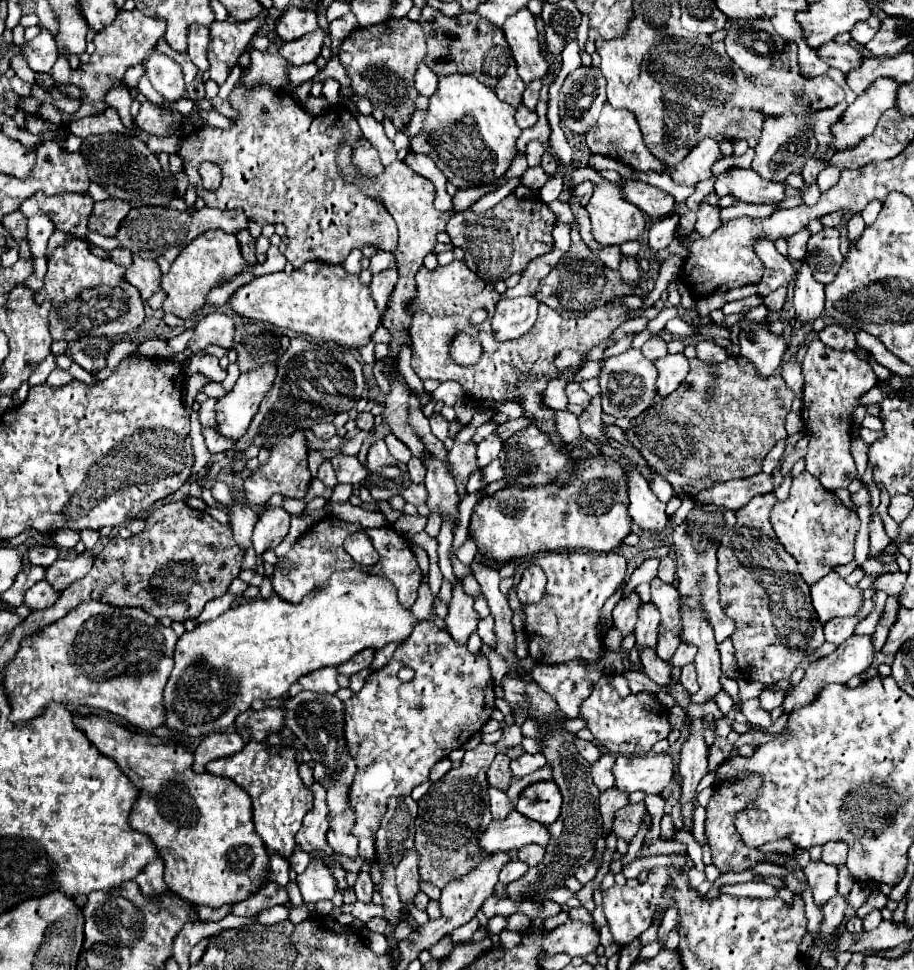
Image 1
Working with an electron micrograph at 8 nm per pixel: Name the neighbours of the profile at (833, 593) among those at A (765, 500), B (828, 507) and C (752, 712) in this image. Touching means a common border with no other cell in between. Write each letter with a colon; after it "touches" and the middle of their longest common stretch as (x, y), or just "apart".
A: touches (813, 608)
B: touches (822, 576)
C: apart

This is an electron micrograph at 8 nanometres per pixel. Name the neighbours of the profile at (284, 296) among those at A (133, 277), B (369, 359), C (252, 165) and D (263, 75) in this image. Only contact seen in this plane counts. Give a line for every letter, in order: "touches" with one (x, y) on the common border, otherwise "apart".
A: apart
B: touches (363, 344)
C: touches (319, 261)
D: apart

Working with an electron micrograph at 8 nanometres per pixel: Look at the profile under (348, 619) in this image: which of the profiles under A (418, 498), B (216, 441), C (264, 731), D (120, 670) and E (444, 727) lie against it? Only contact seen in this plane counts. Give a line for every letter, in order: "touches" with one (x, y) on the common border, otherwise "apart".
A: apart
B: apart
C: touches (239, 714)
D: touches (168, 679)
E: touches (410, 633)

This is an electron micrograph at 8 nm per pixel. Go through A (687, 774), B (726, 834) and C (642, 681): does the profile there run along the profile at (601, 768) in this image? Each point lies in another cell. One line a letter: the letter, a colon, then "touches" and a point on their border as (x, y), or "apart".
A: apart
B: apart
C: apart

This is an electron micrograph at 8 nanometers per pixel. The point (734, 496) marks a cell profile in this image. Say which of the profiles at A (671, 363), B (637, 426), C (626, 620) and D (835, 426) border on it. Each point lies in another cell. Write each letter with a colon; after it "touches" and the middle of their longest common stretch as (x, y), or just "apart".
A: apart
B: touches (726, 480)
C: apart
D: apart

